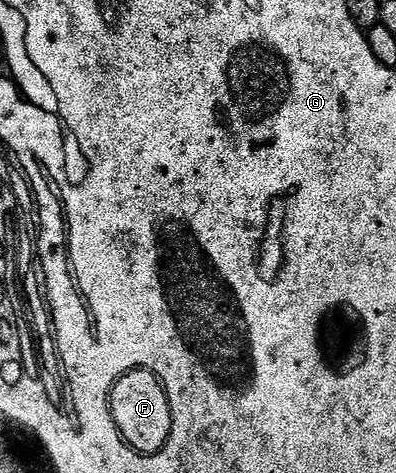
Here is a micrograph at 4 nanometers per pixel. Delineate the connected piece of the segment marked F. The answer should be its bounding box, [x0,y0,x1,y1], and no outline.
[109,371,175,455]

